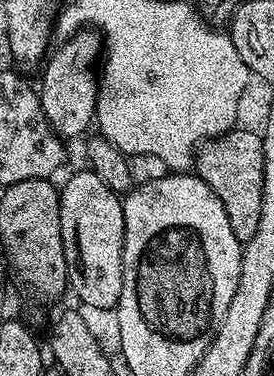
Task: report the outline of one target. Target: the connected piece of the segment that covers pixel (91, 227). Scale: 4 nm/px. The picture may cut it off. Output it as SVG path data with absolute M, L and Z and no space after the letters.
M82 167L78 173L69 177L69 182L60 186L61 202L59 203L59 227L63 235L63 255L67 259L69 289L85 305L93 309L116 310L123 291L123 201L99 175L88 167Z

